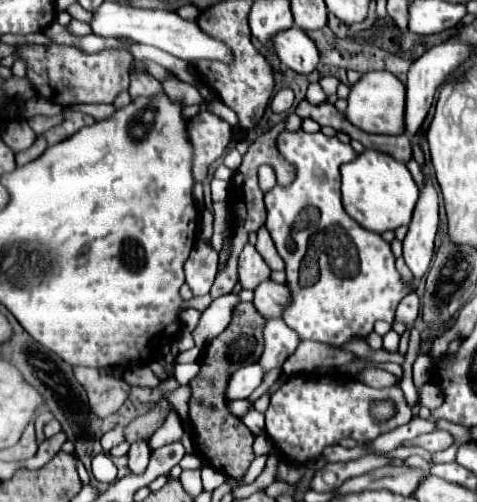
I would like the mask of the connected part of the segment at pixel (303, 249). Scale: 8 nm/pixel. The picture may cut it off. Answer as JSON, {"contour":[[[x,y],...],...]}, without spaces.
{"contour":[[[283,131],[277,139],[281,155],[297,167],[297,177],[291,187],[273,187],[265,193],[267,221],[265,227],[277,247],[277,253],[285,261],[287,285],[291,289],[291,305],[285,309],[283,321],[299,333],[299,337],[311,341],[323,341],[333,347],[341,347],[353,337],[365,339],[373,331],[375,321],[393,323],[395,309],[399,301],[407,295],[401,275],[395,269],[395,257],[389,243],[381,239],[379,233],[373,233],[361,227],[355,219],[347,215],[341,203],[341,173],[339,167],[357,157],[353,147],[341,143],[337,137],[327,137],[319,133],[305,131]]]}

